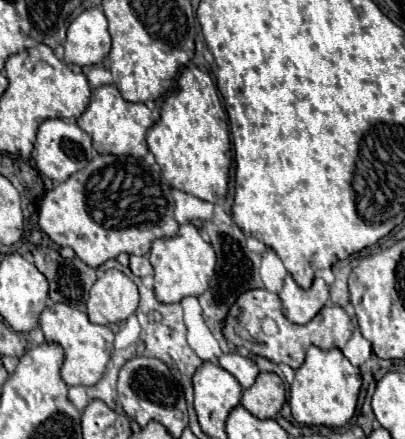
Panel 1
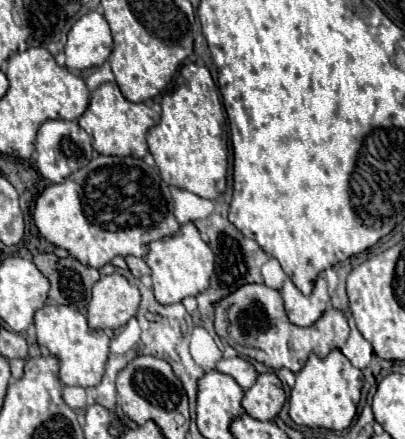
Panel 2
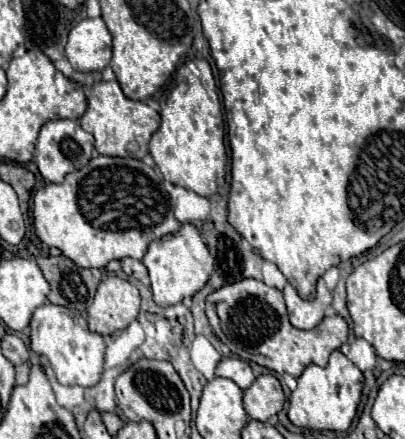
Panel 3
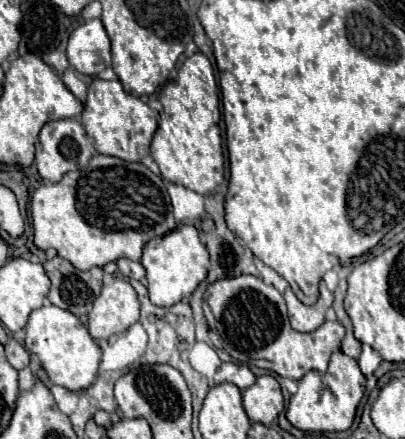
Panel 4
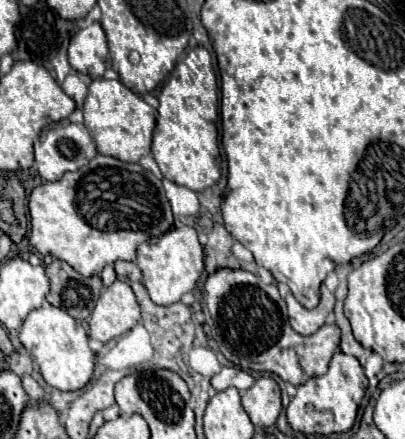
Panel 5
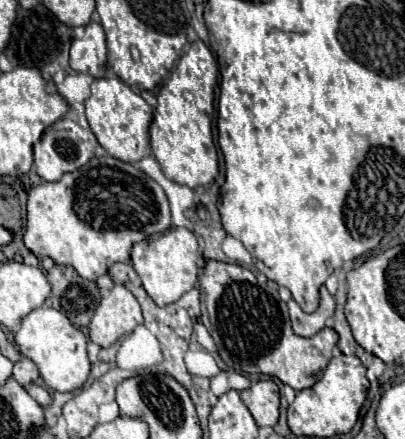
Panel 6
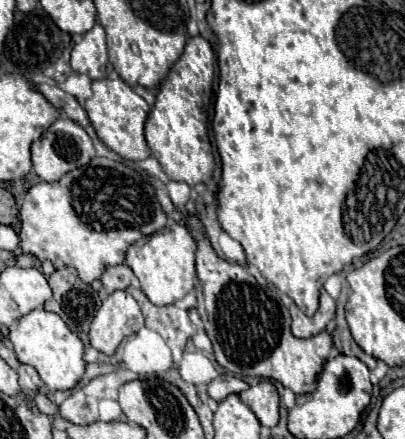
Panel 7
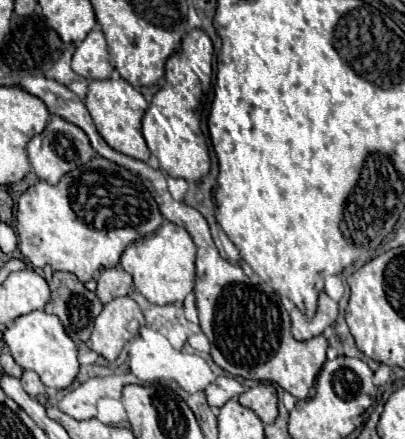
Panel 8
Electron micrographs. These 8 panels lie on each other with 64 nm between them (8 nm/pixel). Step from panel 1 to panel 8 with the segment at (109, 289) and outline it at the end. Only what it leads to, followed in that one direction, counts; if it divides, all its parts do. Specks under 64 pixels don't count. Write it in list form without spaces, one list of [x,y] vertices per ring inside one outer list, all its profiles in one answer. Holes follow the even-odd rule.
[[[118,296],[104,304],[100,316],[94,320],[90,348],[114,362],[124,344],[134,338],[144,326],[144,316],[130,296]]]

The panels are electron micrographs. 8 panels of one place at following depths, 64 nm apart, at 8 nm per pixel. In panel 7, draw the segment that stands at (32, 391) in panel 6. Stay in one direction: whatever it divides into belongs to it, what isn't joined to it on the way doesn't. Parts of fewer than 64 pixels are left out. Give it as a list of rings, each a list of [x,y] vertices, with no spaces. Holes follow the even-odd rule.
[[[34,392],[34,394],[30,394],[30,396],[32,396],[34,404],[38,406],[38,410],[42,410],[50,420],[54,420],[54,416],[56,416],[56,412],[58,412],[58,406],[56,406],[44,392]]]

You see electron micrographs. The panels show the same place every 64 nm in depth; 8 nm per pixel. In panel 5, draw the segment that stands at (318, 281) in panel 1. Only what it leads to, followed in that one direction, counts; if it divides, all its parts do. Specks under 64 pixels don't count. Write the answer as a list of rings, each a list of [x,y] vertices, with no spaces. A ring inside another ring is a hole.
[[[322,286],[322,296],[320,296],[320,304],[312,310],[304,308],[292,294],[286,296],[286,304],[288,304],[288,316],[290,316],[290,324],[298,334],[314,334],[324,322],[326,322],[326,314],[334,308],[334,294]]]

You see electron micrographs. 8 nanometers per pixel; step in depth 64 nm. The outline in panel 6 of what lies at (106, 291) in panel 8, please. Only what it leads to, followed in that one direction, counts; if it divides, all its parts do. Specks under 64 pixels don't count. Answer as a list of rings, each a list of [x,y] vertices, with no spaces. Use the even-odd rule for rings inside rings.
[[[118,262],[118,264],[114,264],[114,266],[110,268],[110,274],[112,274],[114,282],[118,282],[118,284],[128,284],[130,278],[132,278],[132,274],[136,274],[136,270],[132,268],[130,262]]]

